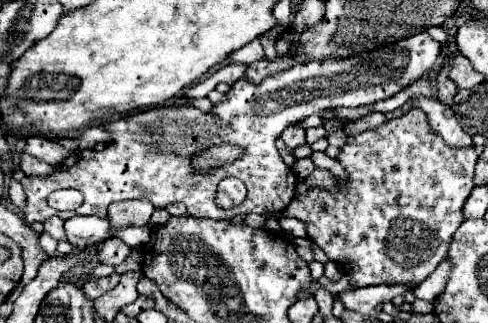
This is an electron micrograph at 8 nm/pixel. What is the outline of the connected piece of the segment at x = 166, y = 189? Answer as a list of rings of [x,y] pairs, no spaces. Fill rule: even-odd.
[[[420,32],[392,46],[382,46],[380,50],[360,54],[356,58],[330,58],[328,62],[308,62],[294,66],[292,70],[266,78],[266,82],[260,82],[260,86],[250,86],[250,82],[240,78],[226,94],[228,102],[214,106],[212,112],[202,112],[190,104],[176,106],[172,102],[108,122],[104,126],[112,132],[112,142],[102,152],[76,150],[60,166],[56,166],[52,176],[26,176],[22,180],[26,192],[26,222],[44,222],[50,216],[60,216],[66,220],[74,214],[106,218],[108,206],[112,202],[132,198],[148,200],[154,208],[168,208],[170,204],[182,202],[190,216],[210,220],[230,220],[238,214],[250,212],[280,214],[294,200],[298,184],[296,174],[284,164],[274,144],[282,130],[328,108],[356,108],[386,100],[418,78],[426,76],[434,68],[440,54],[442,46],[428,32]],[[212,142],[234,142],[242,146],[246,154],[234,164],[226,164],[212,174],[192,174],[190,154],[204,150],[204,146]],[[231,176],[240,178],[246,184],[248,196],[238,208],[222,210],[214,204],[214,196],[219,182]],[[60,188],[80,190],[84,194],[84,204],[74,212],[58,212],[50,208],[46,198],[50,192]]]

